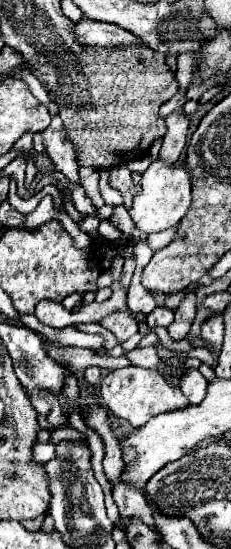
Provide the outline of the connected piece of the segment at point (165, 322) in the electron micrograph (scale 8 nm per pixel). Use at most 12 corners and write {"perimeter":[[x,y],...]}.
{"perimeter":[[163,308],[147,316],[149,328],[167,328],[173,322],[173,312]]}

